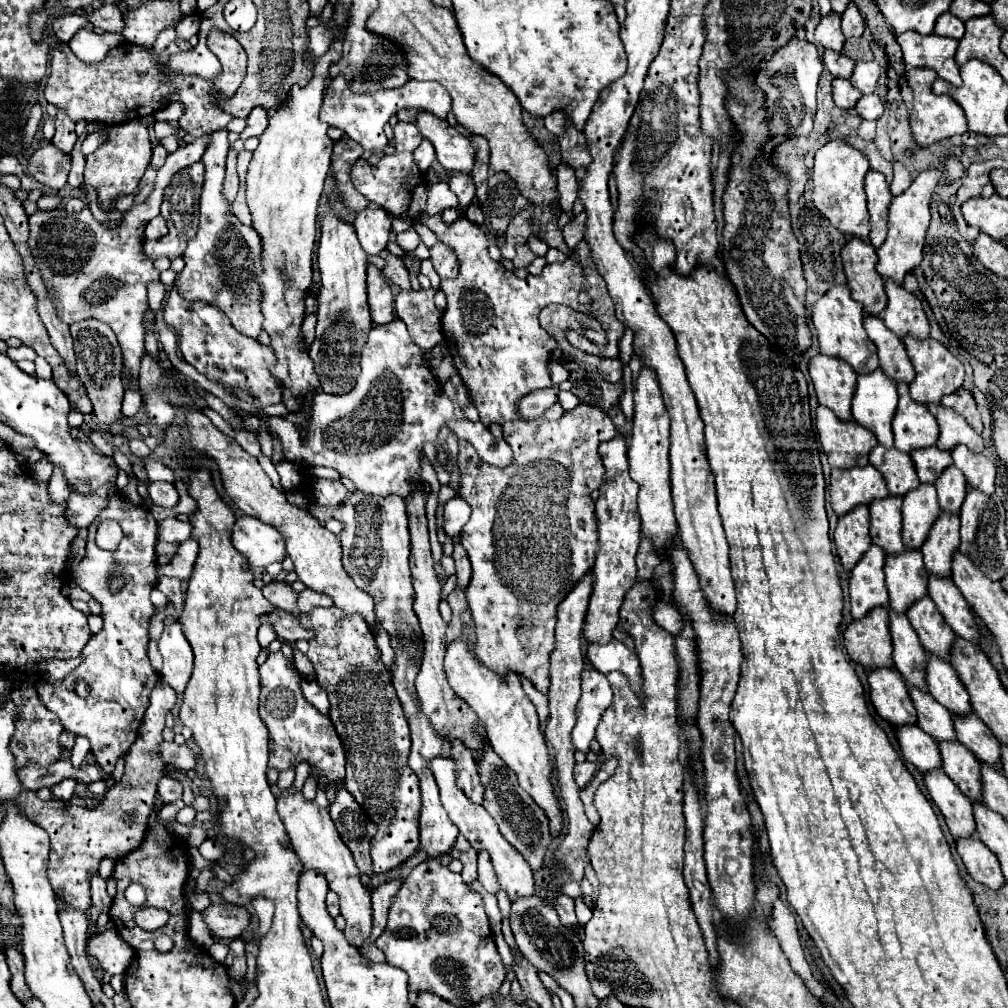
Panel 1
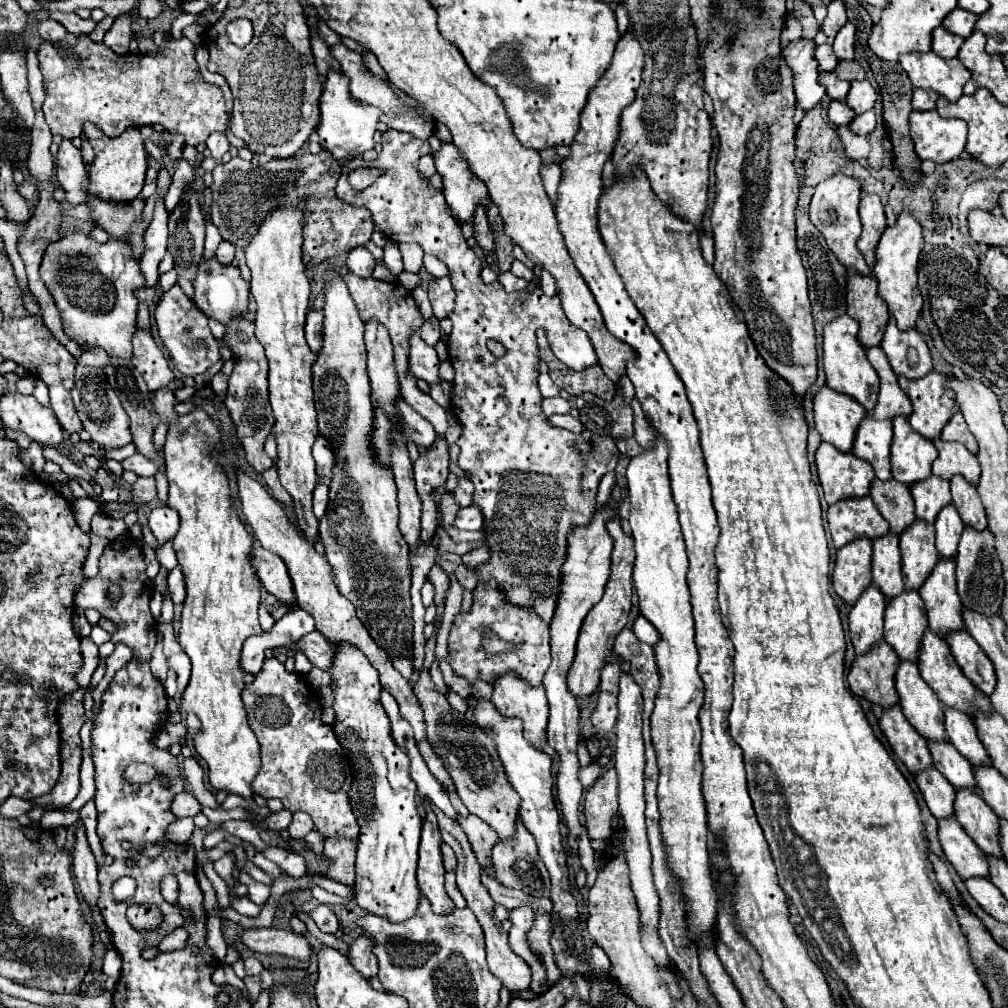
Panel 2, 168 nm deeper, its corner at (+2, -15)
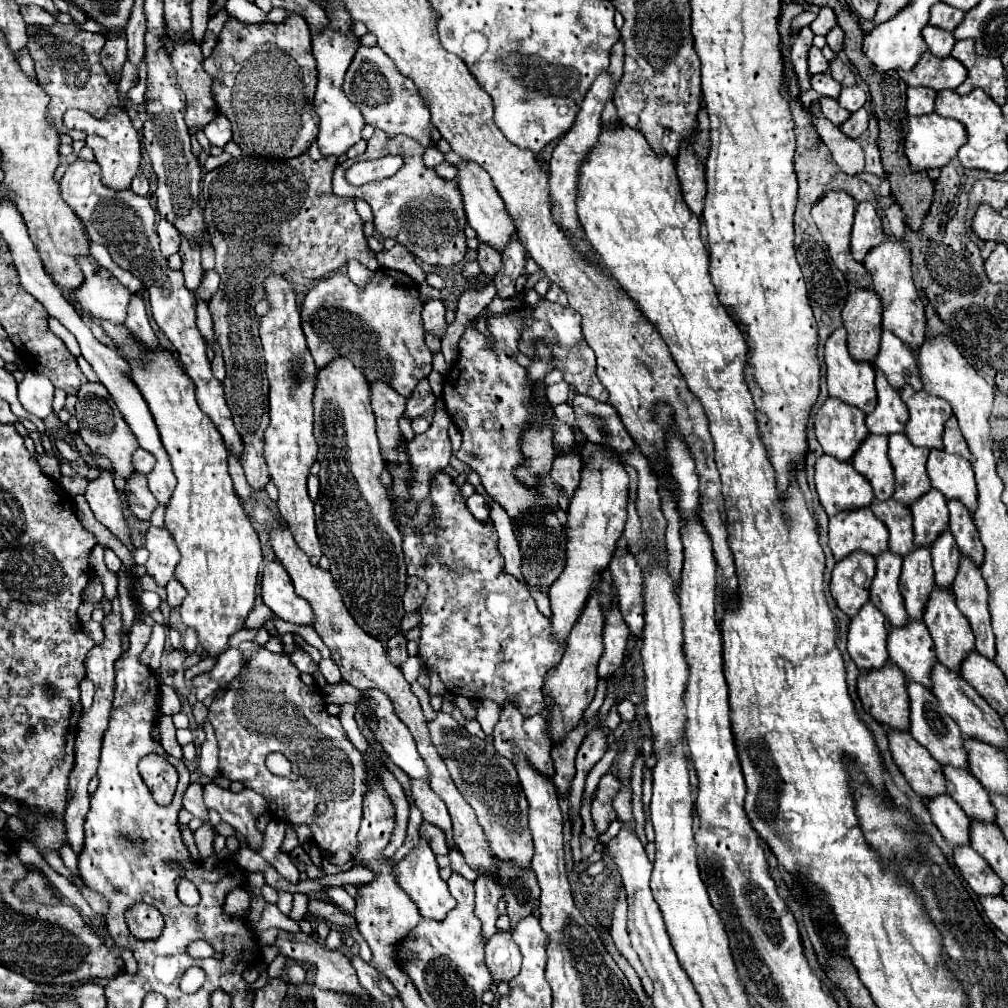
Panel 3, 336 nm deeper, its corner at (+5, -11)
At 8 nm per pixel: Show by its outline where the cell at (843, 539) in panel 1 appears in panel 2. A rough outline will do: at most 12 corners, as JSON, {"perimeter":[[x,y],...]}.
{"perimeter":[[872,541],[836,553],[832,587],[854,605],[872,585]]}

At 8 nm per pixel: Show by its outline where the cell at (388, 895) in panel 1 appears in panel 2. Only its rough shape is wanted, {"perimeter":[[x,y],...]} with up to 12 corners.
{"perimeter":[[364,935],[352,941],[348,961],[372,979],[378,963],[372,941]]}

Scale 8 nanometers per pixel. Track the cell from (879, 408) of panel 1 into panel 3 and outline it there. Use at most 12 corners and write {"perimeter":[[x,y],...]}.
{"perimeter":[[869,433],[851,459],[877,499],[895,491],[887,435]]}

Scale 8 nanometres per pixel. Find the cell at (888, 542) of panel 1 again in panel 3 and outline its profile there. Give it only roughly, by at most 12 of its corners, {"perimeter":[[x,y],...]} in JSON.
{"perimeter":[[879,553],[871,601],[889,623],[905,623],[901,555]]}

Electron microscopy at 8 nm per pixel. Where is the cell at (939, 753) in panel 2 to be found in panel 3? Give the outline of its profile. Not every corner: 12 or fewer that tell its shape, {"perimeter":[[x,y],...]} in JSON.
{"perimeter":[[943,765],[947,793],[967,817],[995,819],[989,791],[971,771]]}

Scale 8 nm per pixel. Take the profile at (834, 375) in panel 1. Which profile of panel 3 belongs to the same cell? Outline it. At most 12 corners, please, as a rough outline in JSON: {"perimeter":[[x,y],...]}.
{"perimeter":[[837,397],[815,413],[817,441],[849,461],[867,433],[865,413]]}

